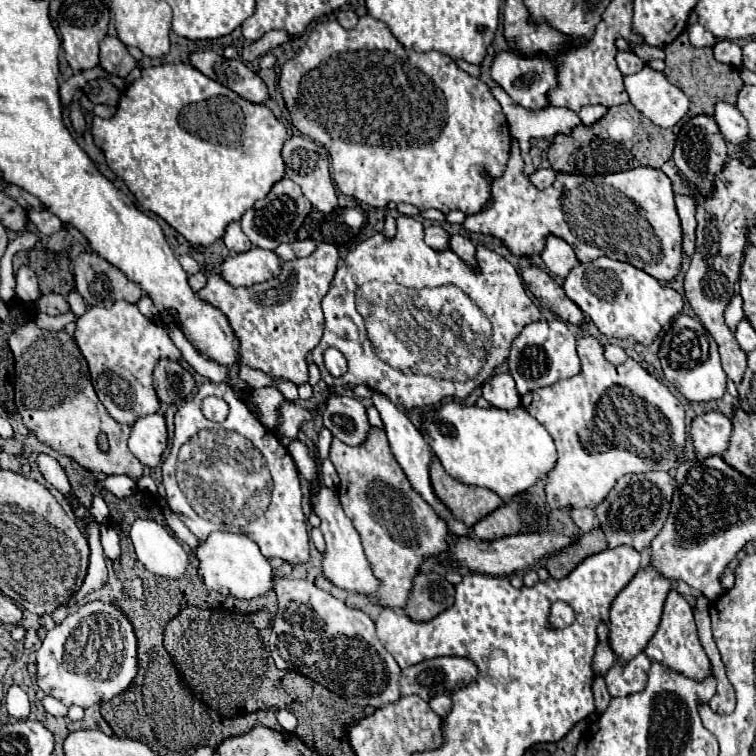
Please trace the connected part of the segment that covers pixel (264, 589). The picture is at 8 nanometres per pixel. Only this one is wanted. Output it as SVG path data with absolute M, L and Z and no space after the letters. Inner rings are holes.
M211 533L207 541L195 551L199 557L199 575L205 579L209 589L223 595L233 595L237 599L253 599L267 595L273 589L273 567L267 557L261 555L255 541L239 533Z

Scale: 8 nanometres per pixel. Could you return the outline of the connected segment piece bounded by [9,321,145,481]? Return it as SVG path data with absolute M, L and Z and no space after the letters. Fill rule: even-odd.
M29 321L29 323L21 325L17 331L11 333L9 347L11 347L13 359L15 359L15 407L17 407L17 413L21 415L21 419L23 419L25 427L41 443L49 445L53 451L57 451L61 455L67 455L67 457L75 459L79 465L87 467L91 473L129 475L131 479L137 481L145 467L127 449L127 439L129 439L131 427L117 423L107 413L103 403L97 399L97 393L91 385L87 361L85 361L83 353L79 351L75 339L67 331L45 331L45 329L37 327L35 321ZM99 433L107 433L109 445L111 445L109 451L101 451L97 447L97 435Z

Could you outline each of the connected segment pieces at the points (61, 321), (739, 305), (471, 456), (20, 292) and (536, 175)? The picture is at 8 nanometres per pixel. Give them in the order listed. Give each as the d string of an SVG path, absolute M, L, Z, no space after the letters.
M37 315L35 319L41 327L45 329L65 329L65 323L75 323L77 321L77 315L73 315L71 319L67 319L65 315L63 317L47 317L47 315Z
M737 293L737 295L731 299L729 307L725 309L725 321L727 321L727 325L735 331L737 323L739 323L743 317L745 317L745 313L743 313L743 299L741 299L741 295Z
M451 401L441 405L441 429L435 425L435 413L431 411L423 421L421 433L453 479L465 485L487 487L505 501L531 489L537 481L547 477L557 463L551 435L523 407L503 411L495 407L467 407Z
M23 265L17 271L17 299L21 303L29 303L29 305L37 307L39 297L41 297L41 293L39 293L39 287L37 287L35 273L27 265Z
M543 167L543 169L535 169L531 175L529 175L529 179L531 179L531 183L535 185L535 187L539 187L539 189L545 189L545 187L549 187L553 181L555 181L555 171L551 171L551 167Z

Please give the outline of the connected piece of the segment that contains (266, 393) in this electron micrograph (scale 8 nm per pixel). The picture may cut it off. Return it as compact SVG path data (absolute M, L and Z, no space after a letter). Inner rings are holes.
M263 387L263 389L255 389L253 401L259 403L259 411L261 411L259 421L261 421L267 429L273 429L275 423L277 423L279 407L281 407L281 403L285 401L285 397L283 397L277 389L273 389L273 387Z

